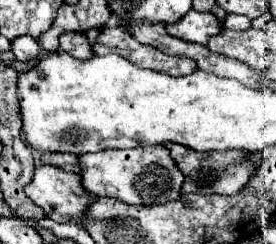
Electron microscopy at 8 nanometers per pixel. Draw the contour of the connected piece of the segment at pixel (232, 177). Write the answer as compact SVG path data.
M169 143L165 147L169 149L171 159L177 163L177 167L181 169L181 173L185 177L183 193L205 195L205 189L207 189L209 193L217 193L217 195L235 195L247 185L251 175L257 171L255 165L251 165L245 159L245 153L237 151L237 149L213 151L213 153L197 153L193 149L185 149L183 145L177 145L177 143Z

